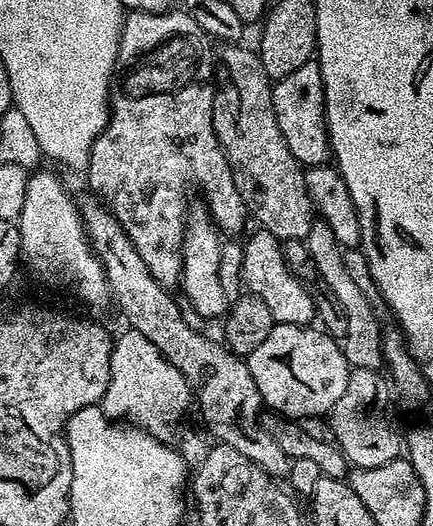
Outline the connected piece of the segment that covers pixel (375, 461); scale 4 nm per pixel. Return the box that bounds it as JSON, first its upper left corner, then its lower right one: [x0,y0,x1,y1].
[331,369,401,468]

